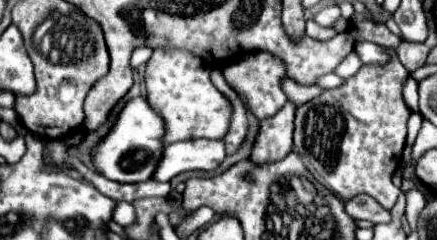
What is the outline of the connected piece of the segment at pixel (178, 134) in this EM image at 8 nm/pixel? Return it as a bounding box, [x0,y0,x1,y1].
[146,49,230,145]

